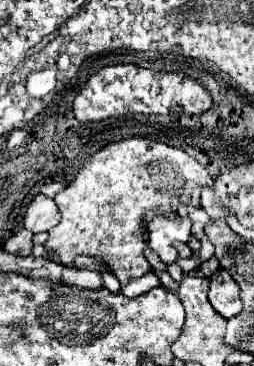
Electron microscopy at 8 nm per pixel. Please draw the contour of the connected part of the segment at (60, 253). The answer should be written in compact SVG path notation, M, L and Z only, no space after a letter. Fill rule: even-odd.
M139 136L111 142L87 162L75 182L55 196L61 220L49 230L45 248L67 268L73 268L79 256L97 256L125 286L131 278L152 271L143 253L146 243L143 224L151 222L157 214L169 220L177 218L181 204L199 206L199 194L207 186L213 186L209 172L179 148ZM149 146L153 146L153 152L149 152ZM149 178L159 182L151 182L155 186L149 186Z

